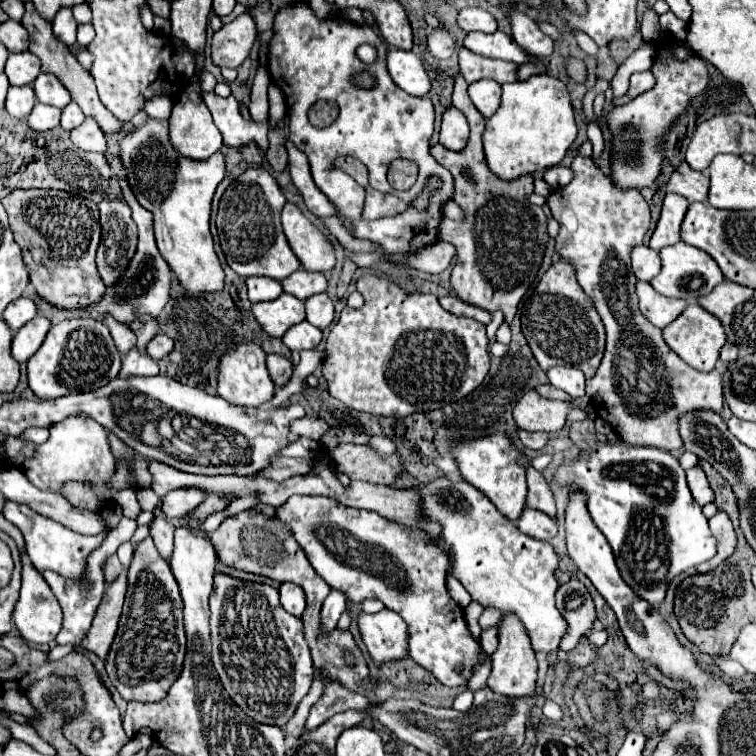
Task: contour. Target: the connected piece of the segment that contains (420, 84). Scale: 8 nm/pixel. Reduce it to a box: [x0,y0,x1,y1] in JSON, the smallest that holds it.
[387,48,431,96]

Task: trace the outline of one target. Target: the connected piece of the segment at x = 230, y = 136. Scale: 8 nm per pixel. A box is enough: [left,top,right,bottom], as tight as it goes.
[203,94,269,150]

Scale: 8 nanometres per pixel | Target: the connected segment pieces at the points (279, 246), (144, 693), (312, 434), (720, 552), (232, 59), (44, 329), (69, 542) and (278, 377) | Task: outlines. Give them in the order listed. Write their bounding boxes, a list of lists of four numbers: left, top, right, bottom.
[[217,168,301,280],[105,562,185,702],[291,414,329,440],[705,512,737,570],[211,12,257,68],[13,316,51,362],[3,502,109,580],[267,354,293,386]]

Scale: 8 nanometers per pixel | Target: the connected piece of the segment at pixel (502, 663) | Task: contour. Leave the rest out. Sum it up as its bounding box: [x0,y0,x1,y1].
[487,612,537,696]

